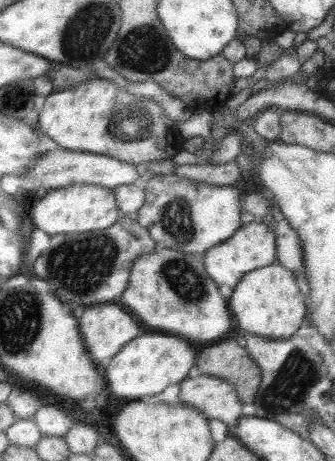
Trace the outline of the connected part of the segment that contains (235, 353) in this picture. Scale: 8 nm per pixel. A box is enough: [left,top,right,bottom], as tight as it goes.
[196,338,260,404]

